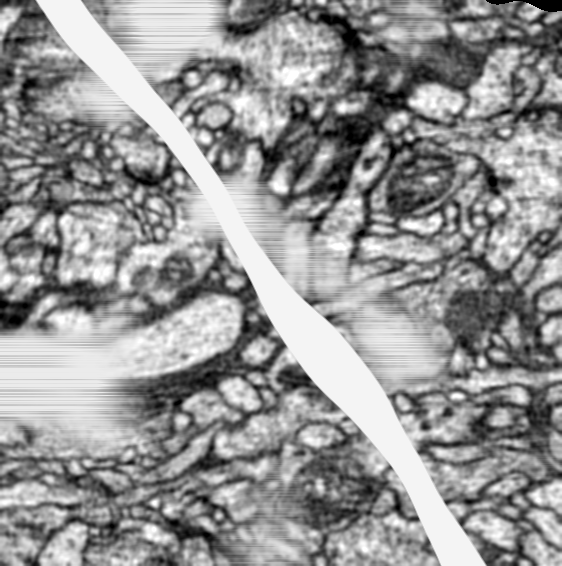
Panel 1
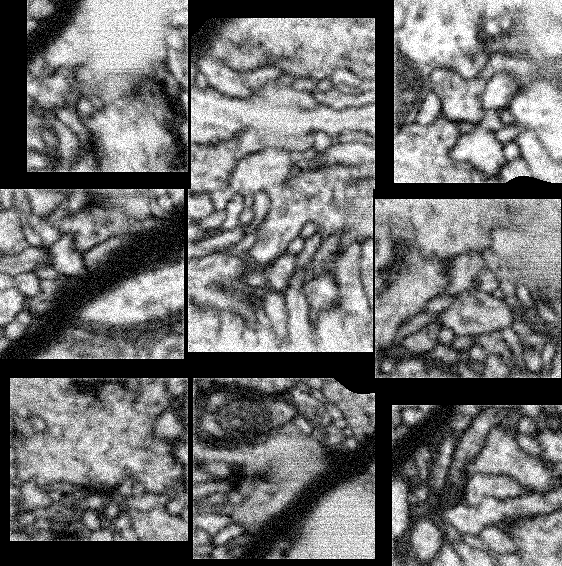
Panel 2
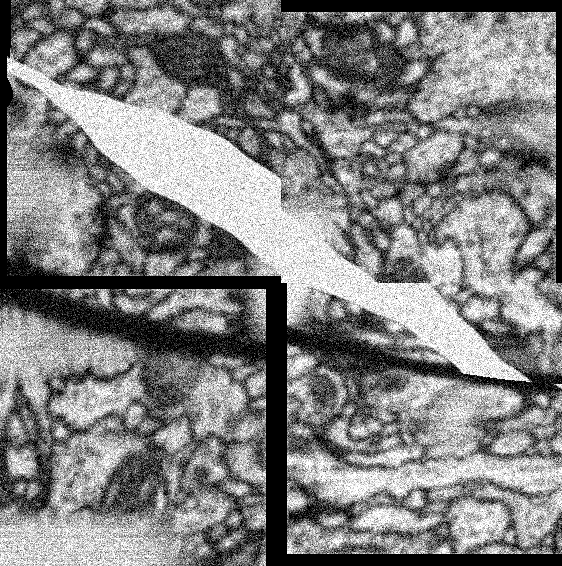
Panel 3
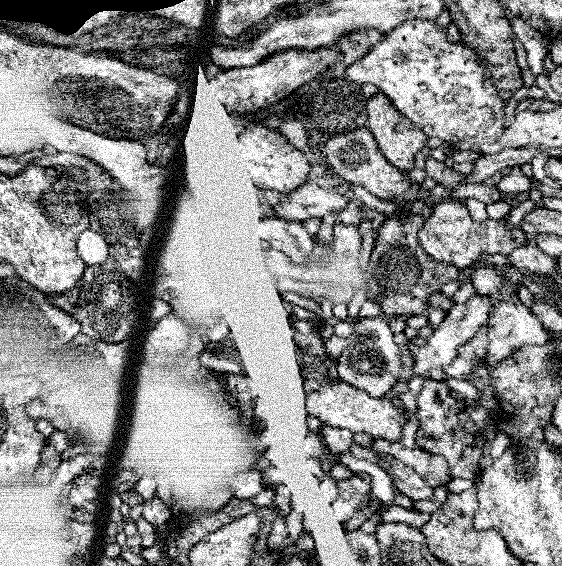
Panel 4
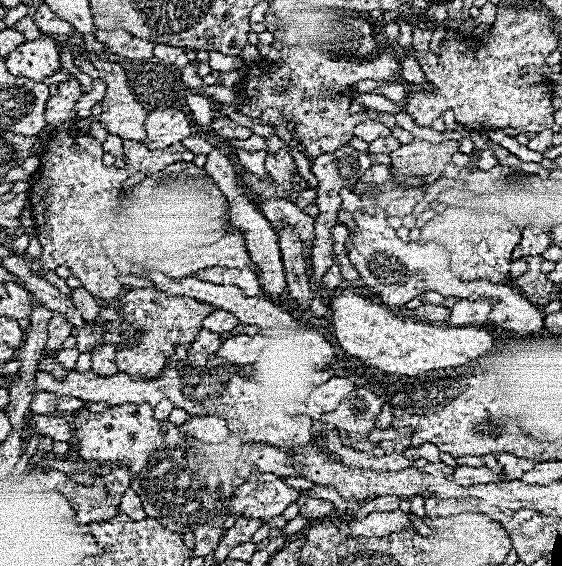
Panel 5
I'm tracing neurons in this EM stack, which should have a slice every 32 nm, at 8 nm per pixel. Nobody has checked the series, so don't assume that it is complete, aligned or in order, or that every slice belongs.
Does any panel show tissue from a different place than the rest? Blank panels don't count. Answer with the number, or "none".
4

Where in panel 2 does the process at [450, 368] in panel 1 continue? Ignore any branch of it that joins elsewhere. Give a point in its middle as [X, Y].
[231, 325]

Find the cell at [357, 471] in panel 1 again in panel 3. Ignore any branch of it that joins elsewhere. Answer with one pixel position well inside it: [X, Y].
[125, 490]

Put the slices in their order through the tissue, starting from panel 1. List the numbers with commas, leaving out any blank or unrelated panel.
1, 5, 2, 3

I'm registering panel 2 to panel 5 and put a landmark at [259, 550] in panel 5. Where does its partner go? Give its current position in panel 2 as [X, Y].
[476, 370]

